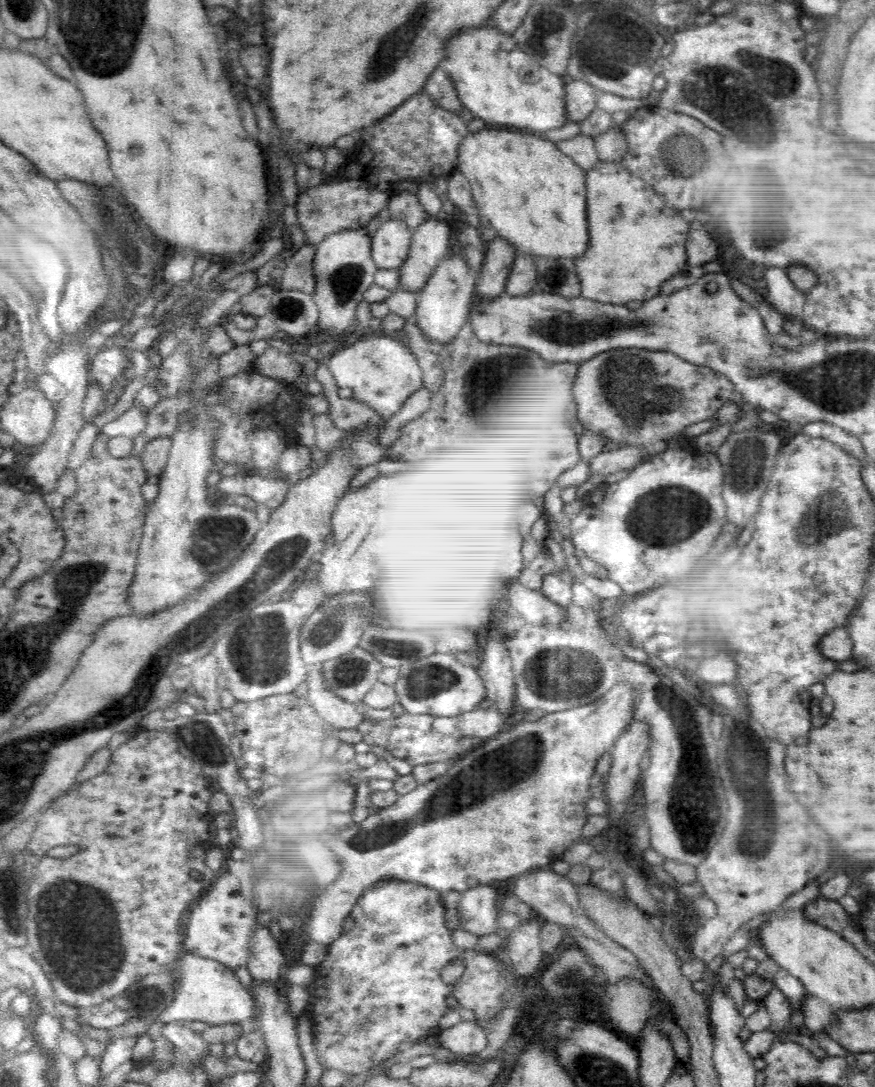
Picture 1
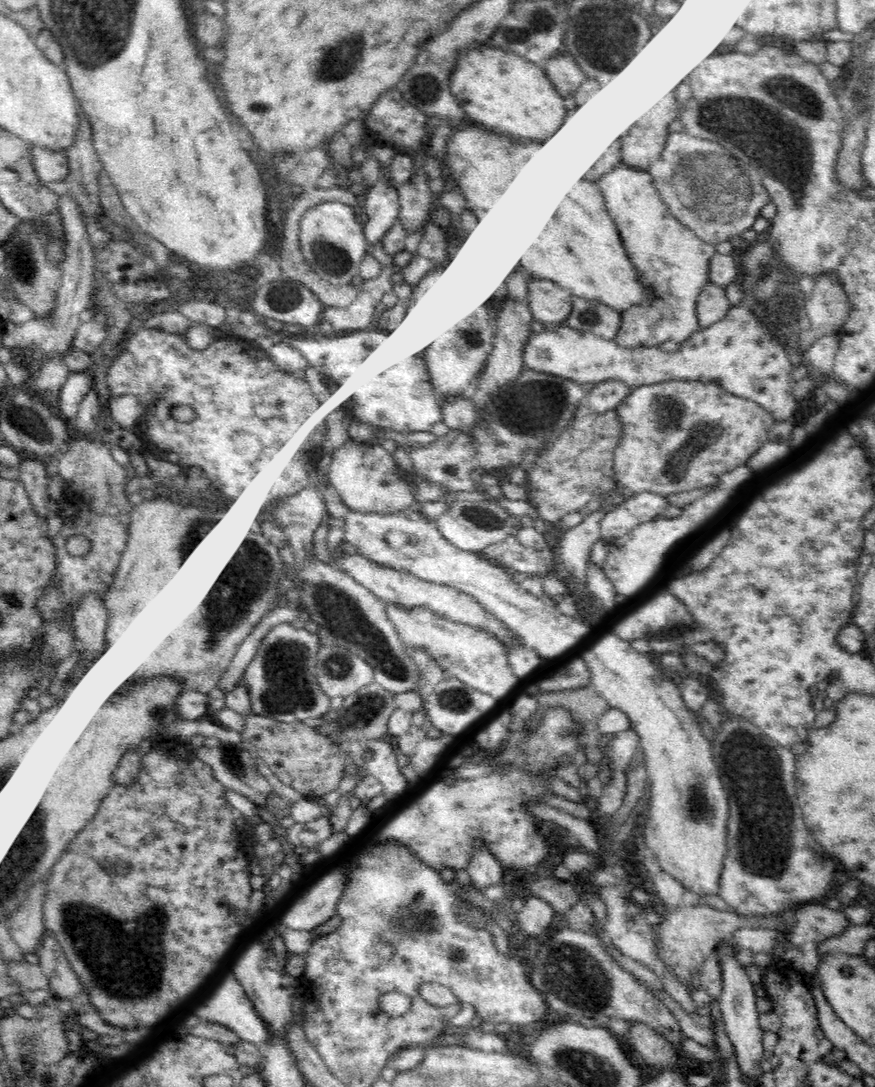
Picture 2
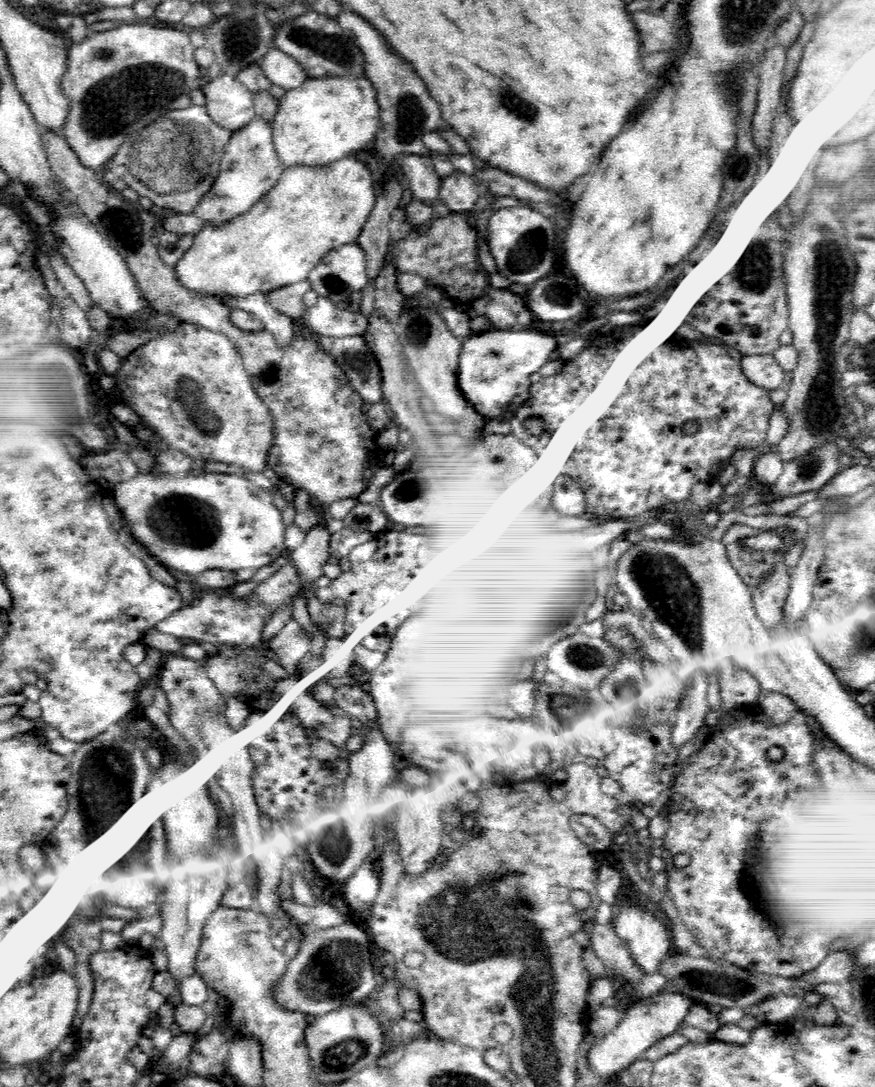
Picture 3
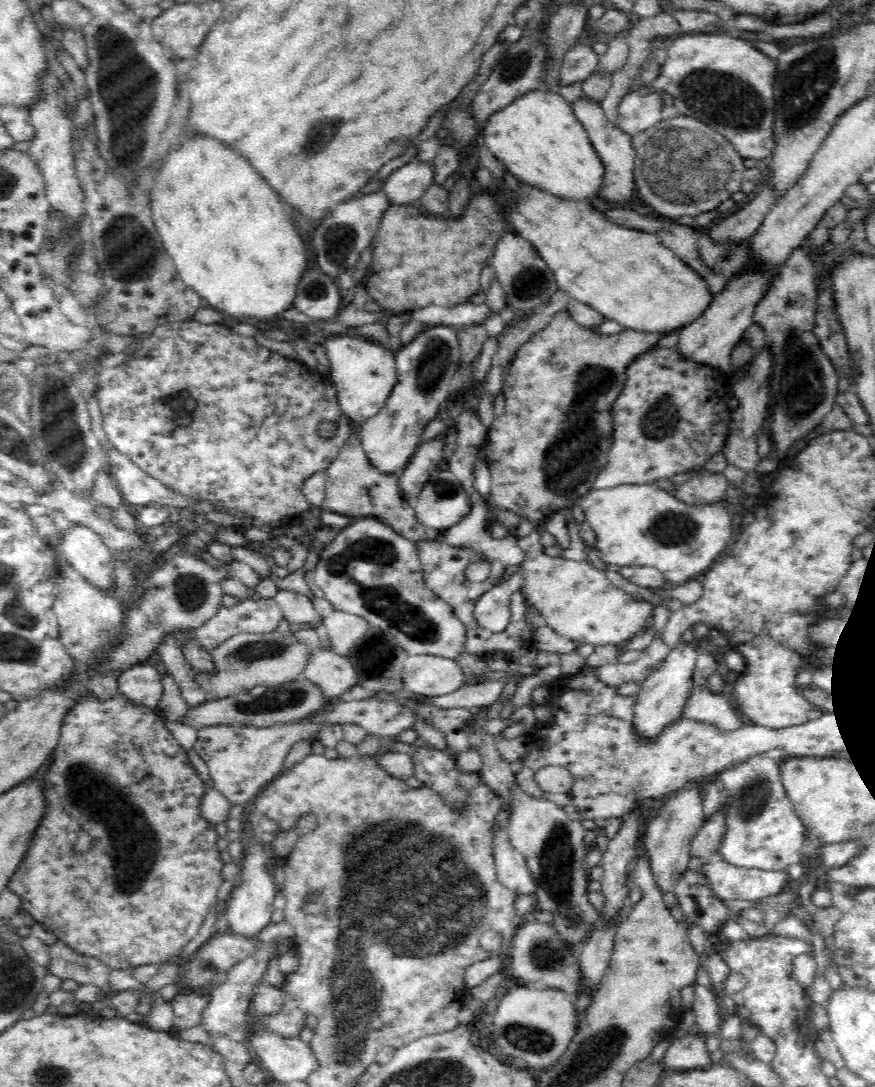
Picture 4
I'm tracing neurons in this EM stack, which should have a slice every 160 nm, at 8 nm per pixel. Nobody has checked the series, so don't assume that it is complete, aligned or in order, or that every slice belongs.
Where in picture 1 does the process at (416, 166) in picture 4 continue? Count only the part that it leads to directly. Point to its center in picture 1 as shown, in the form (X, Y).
(389, 245)

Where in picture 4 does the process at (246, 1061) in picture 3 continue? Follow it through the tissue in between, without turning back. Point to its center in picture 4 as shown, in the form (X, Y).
(640, 1078)

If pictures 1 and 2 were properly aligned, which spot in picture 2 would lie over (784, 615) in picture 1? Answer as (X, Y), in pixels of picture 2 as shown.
(779, 607)

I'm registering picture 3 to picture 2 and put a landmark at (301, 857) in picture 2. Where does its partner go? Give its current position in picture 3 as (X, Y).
(622, 830)

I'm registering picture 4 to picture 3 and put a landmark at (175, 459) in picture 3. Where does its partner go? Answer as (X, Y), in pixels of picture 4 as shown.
(681, 467)

